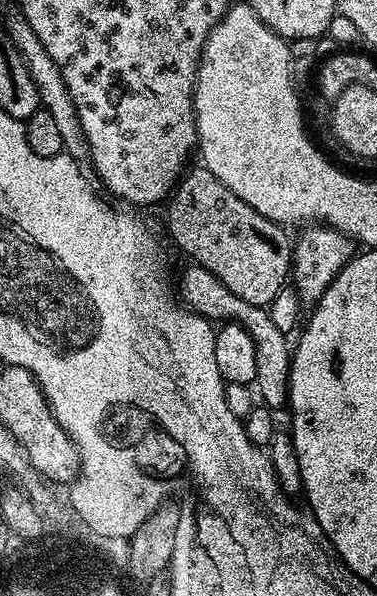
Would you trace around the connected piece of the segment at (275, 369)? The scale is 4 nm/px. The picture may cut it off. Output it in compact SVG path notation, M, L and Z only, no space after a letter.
M192 263L180 277L180 293L183 304L198 315L204 316L214 323L232 322L241 325L245 332L252 337L256 348L256 377L255 388L261 402L265 406L273 406L278 398L282 401L289 398L290 361L292 351L288 345L287 336L272 322L269 310L265 307L251 305L241 300L227 286L223 285L214 274Z

